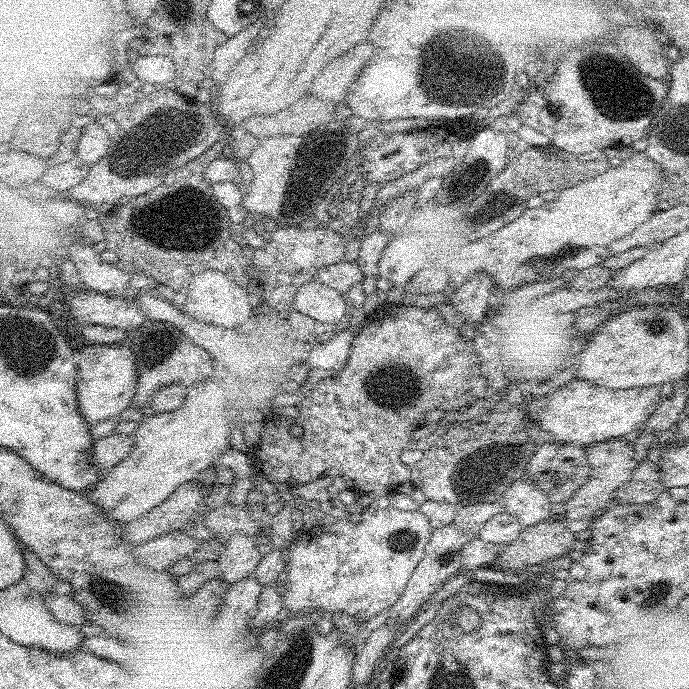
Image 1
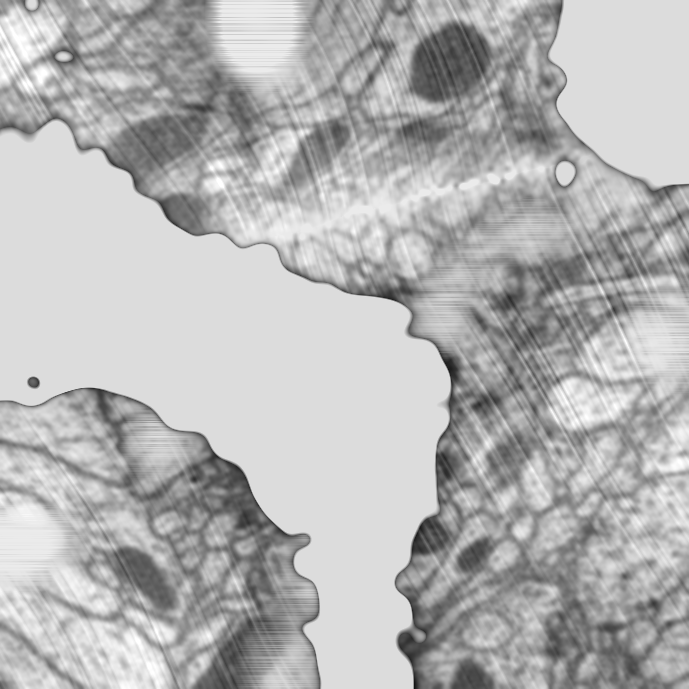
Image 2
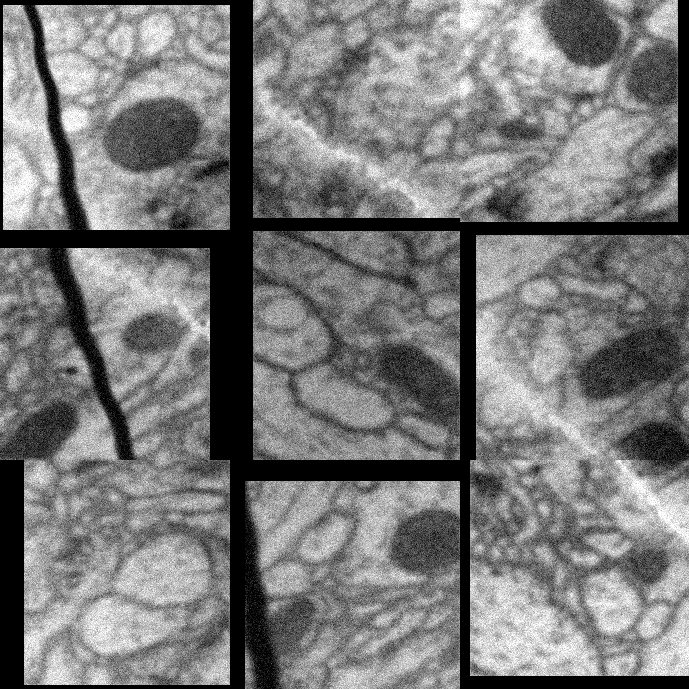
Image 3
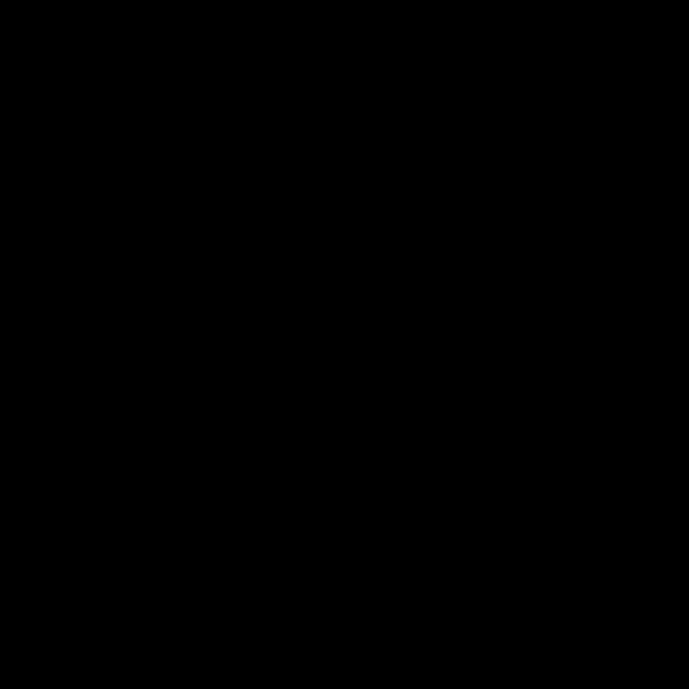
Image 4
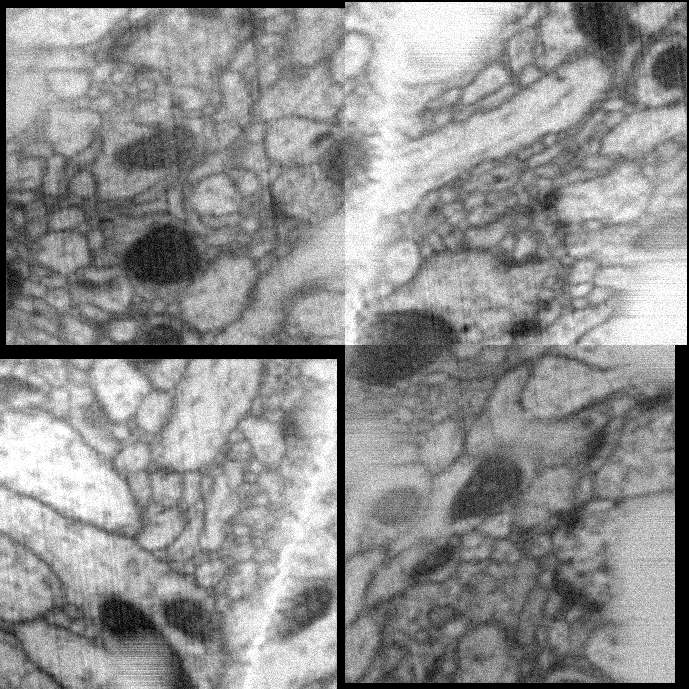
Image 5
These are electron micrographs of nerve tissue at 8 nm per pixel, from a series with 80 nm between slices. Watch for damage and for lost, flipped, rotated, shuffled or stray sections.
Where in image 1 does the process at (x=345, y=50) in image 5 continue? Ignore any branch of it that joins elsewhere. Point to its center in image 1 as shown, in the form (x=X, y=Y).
(x=331, y=85)

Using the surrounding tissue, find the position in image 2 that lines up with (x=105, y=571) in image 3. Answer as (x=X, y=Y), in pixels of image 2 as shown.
(x=566, y=351)

